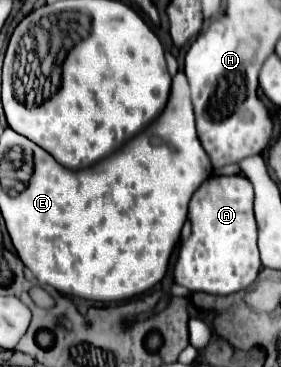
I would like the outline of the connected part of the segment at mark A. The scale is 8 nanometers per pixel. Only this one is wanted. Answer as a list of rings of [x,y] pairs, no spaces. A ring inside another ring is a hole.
[[[212,175],[190,199],[188,221],[192,235],[180,247],[174,281],[188,291],[204,291],[212,295],[230,295],[254,283],[260,271],[260,255],[256,247],[256,221],[252,211],[254,191],[244,175]]]

